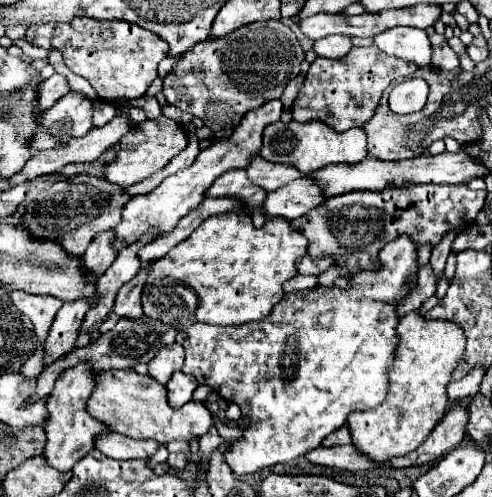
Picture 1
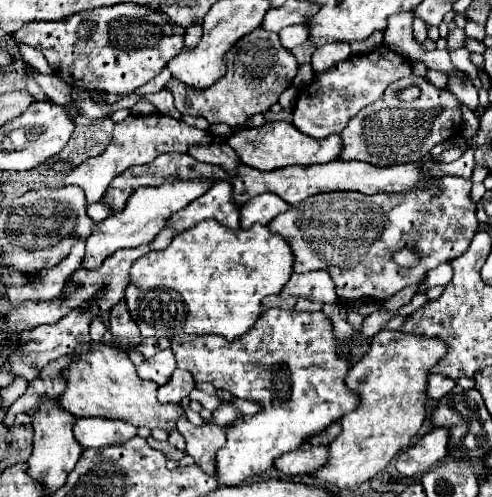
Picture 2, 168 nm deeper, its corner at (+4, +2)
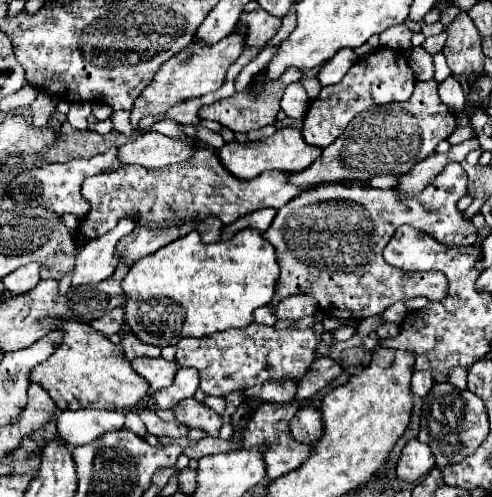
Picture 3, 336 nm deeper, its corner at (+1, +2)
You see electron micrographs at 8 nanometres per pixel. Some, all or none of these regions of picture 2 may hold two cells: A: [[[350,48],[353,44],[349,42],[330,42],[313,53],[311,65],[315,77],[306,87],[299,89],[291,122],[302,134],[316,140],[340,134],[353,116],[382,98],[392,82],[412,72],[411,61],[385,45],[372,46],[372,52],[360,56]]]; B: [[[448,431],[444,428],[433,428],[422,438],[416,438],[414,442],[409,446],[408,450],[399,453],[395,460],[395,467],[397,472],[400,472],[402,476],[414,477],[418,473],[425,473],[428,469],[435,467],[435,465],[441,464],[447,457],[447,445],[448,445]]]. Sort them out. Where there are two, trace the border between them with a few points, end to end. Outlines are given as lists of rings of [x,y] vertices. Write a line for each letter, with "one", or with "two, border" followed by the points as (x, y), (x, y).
A: two, border (355, 53), (346, 60), (339, 61), (326, 70), (315, 73)
B: one

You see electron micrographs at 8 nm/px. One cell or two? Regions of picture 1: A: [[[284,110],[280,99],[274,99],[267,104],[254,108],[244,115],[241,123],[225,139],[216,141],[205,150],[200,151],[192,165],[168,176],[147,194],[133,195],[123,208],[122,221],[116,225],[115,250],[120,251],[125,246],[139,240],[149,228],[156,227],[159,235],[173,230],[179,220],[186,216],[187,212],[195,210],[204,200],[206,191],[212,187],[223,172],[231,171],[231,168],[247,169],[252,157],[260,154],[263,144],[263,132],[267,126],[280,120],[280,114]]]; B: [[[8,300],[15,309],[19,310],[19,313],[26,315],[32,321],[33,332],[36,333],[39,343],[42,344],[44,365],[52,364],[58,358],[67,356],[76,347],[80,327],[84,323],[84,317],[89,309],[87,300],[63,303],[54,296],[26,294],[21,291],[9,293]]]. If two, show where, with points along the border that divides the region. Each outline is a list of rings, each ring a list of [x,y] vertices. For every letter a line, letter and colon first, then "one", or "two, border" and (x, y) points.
A: one
B: two, border (63, 303), (55, 313), (42, 344)

